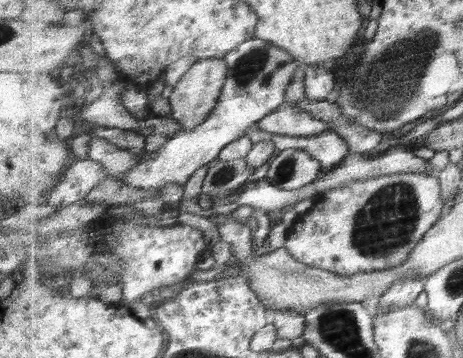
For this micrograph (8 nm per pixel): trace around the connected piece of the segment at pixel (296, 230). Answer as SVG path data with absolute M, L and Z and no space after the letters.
M407 171L351 181L345 187L320 196L307 213L299 216L289 229L285 246L295 259L339 275L353 276L399 269L440 222L445 204L443 184L437 174Z

